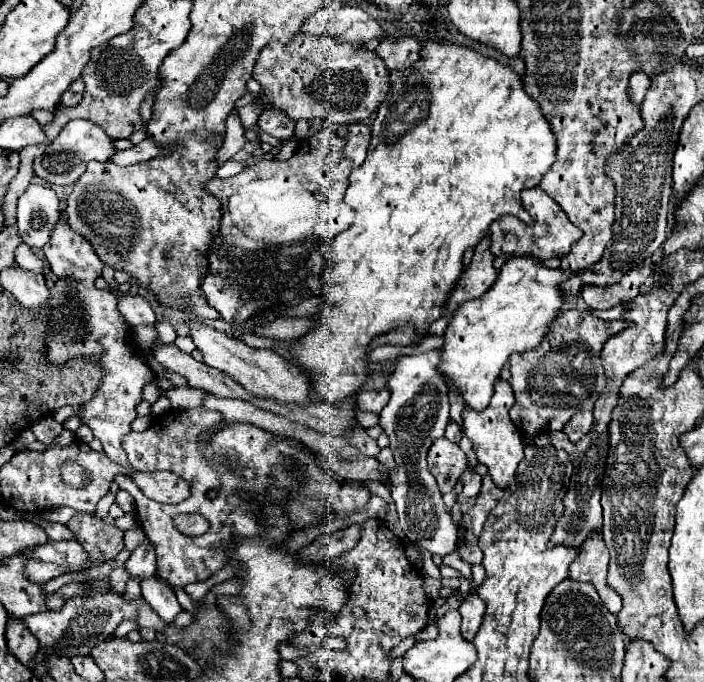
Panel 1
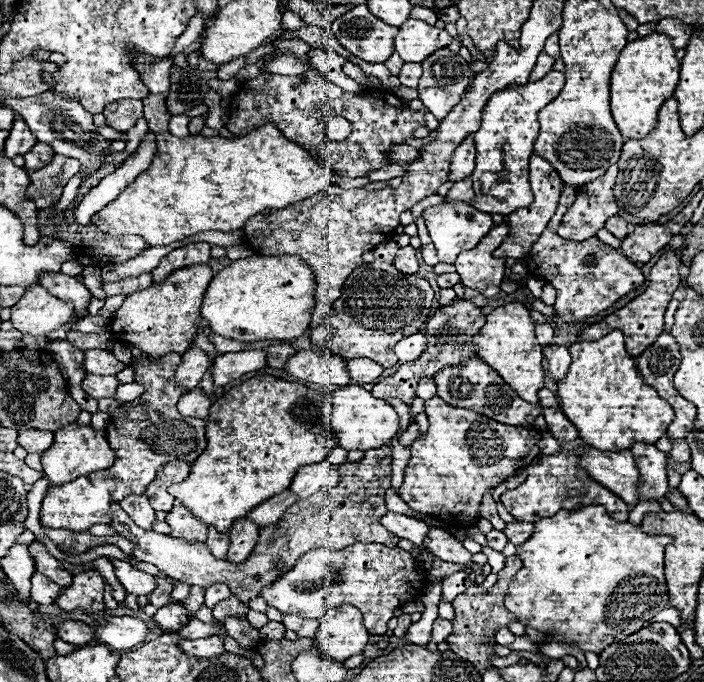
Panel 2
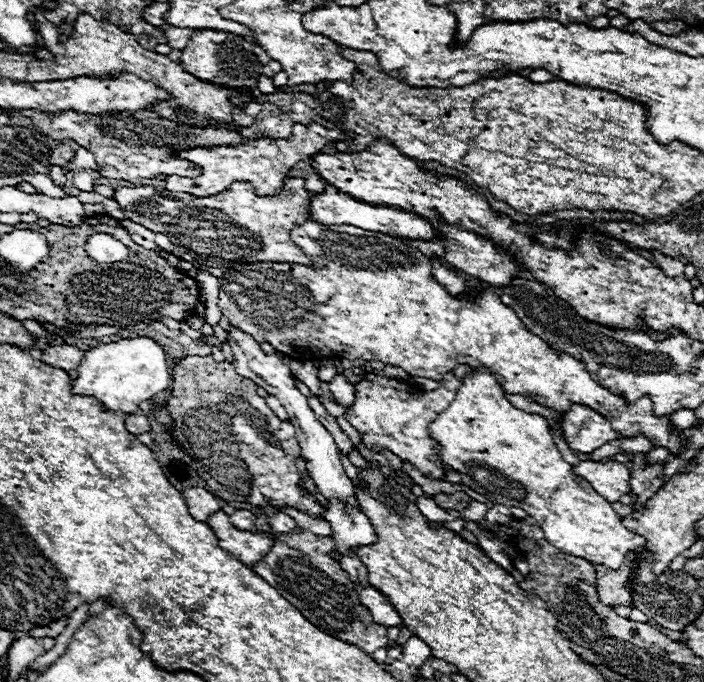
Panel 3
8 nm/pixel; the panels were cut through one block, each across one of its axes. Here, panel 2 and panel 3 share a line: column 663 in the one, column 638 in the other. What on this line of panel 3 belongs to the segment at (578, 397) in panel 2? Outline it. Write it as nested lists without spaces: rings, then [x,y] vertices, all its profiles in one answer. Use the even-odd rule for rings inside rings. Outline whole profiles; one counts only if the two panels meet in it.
[[[308,220],[292,230],[292,238],[308,254],[318,254],[318,270],[302,264],[256,262],[226,268],[220,278],[218,306],[224,316],[260,344],[268,342],[294,360],[380,360],[412,376],[438,382],[456,366],[468,364],[500,378],[504,392],[530,396],[562,414],[572,404],[590,406],[610,420],[624,438],[642,434],[654,448],[662,446],[674,456],[686,444],[682,430],[672,430],[670,416],[654,414],[648,396],[628,404],[624,396],[594,382],[582,360],[556,354],[546,340],[526,330],[518,314],[504,306],[490,284],[478,296],[454,298],[432,278],[432,262],[418,248],[350,224],[324,226]]]

